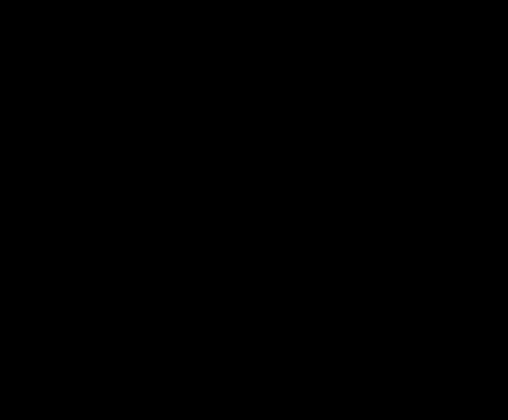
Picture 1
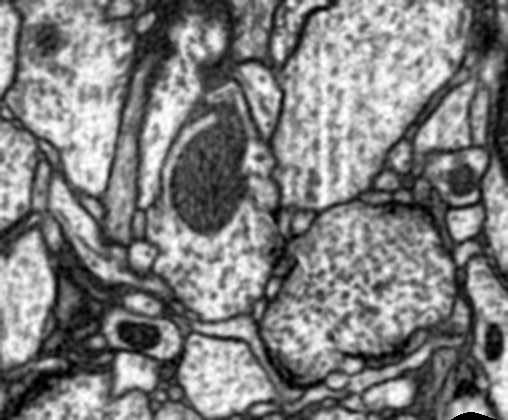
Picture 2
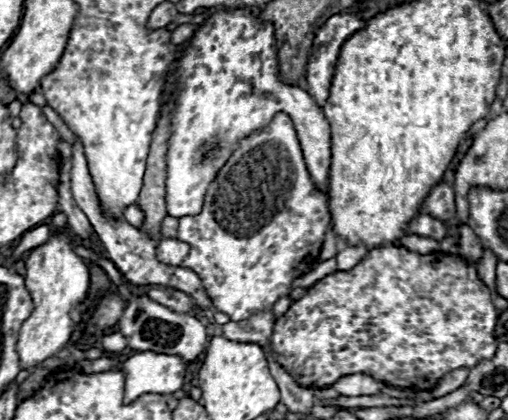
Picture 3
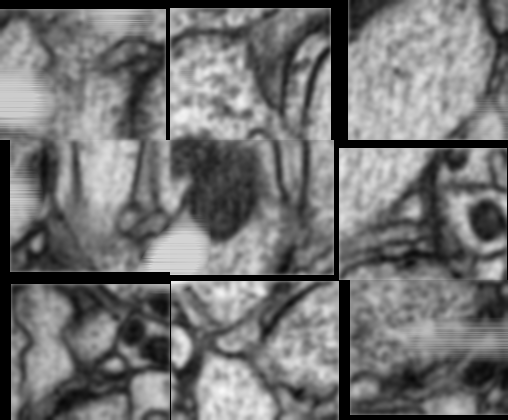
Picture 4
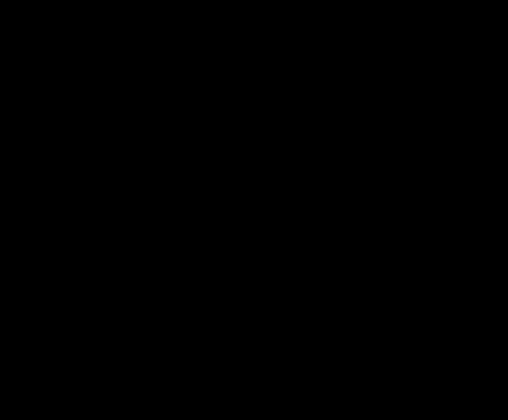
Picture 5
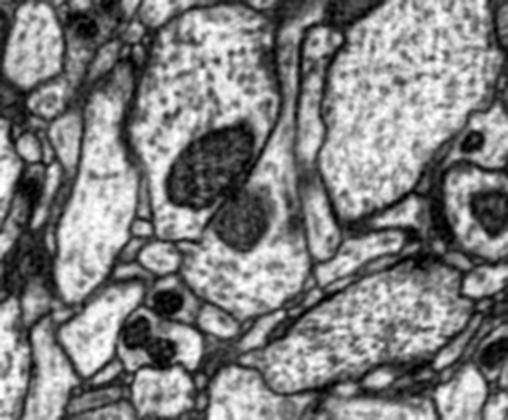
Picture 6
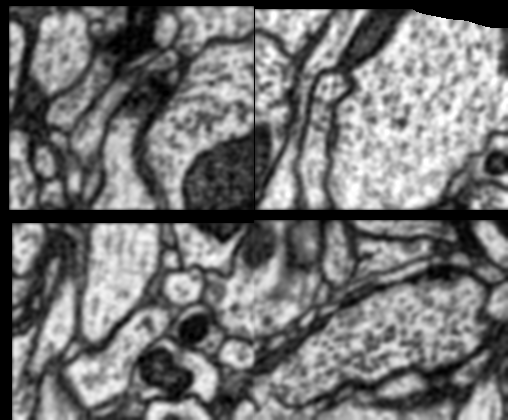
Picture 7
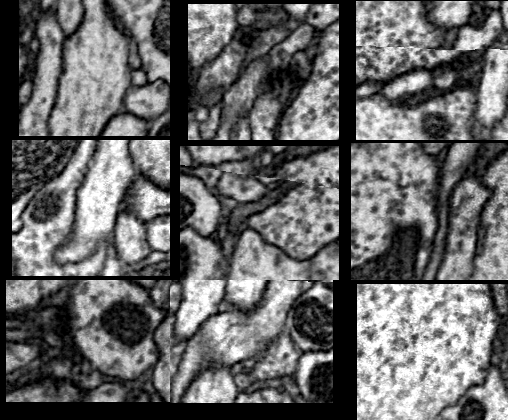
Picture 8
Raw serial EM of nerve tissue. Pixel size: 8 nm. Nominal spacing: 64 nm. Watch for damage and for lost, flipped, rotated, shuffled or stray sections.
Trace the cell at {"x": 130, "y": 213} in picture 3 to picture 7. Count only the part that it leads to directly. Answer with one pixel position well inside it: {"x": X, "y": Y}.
{"x": 170, "y": 260}

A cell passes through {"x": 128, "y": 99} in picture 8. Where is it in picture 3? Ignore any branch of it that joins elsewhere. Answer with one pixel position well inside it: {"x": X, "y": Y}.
{"x": 171, "y": 251}

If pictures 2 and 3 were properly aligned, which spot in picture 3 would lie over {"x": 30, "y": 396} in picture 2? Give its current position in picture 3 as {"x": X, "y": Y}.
{"x": 46, "y": 385}

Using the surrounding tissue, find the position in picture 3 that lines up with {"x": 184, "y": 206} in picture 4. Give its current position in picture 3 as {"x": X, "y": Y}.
{"x": 205, "y": 209}

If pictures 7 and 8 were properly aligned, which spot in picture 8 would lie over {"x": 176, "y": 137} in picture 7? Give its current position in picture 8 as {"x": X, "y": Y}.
{"x": 316, "y": 123}

